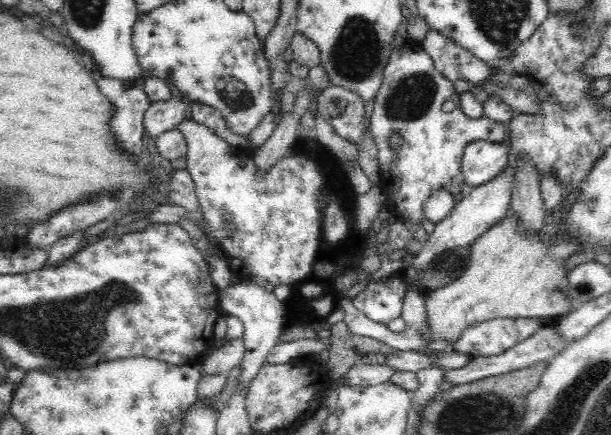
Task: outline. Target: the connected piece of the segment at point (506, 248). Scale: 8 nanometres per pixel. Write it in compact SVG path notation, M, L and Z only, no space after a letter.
M511 211L509 217L505 217L505 221L494 225L493 229L489 229L485 235L479 237L469 247L469 266L461 277L449 285L425 291L423 304L425 304L427 333L422 333L422 339L426 343L447 342L447 349L453 350L457 341L461 341L461 335L468 327L484 321L525 317L543 317L554 320L560 317L571 307L571 297L569 297L569 293L565 292L568 284L565 259L581 249L583 249L583 245L572 242L561 232L552 246L543 245L543 241L538 235L526 237L524 233L520 233L516 218Z

